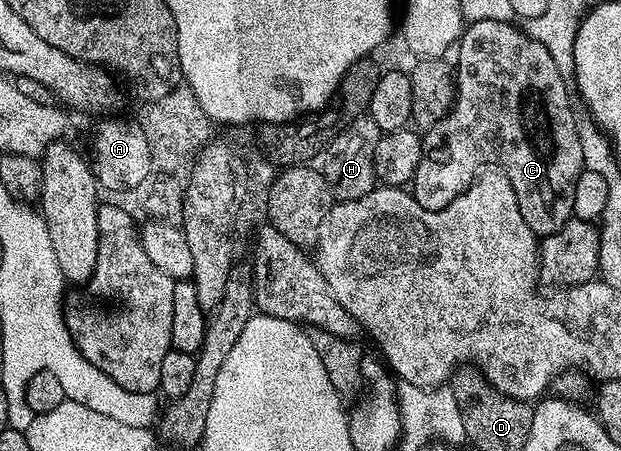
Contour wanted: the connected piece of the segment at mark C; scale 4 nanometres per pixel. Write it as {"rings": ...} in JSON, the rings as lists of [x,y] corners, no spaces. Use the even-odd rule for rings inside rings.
{"rings":[[[512,21],[471,22],[461,33],[455,53],[456,102],[441,121],[423,134],[422,155],[410,182],[412,197],[430,211],[446,208],[476,180],[478,170],[485,164],[484,157],[489,157],[492,160],[489,162],[495,163],[510,179],[510,187],[514,187],[514,195],[518,195],[522,219],[526,219],[541,238],[549,237],[572,220],[575,184],[585,170],[580,125],[572,114],[572,101],[568,98],[569,82],[558,71],[558,63],[554,63],[550,51]]]}

